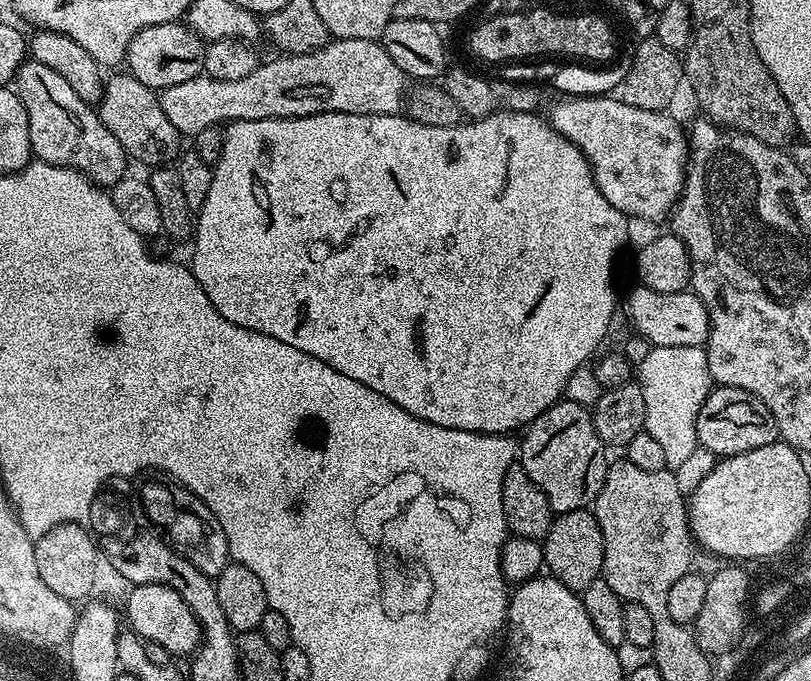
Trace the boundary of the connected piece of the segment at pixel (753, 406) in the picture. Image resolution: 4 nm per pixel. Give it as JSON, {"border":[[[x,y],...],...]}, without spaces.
{"border":[[[713,387],[698,414],[696,439],[699,447],[717,458],[737,456],[750,450],[758,450],[778,440],[776,423],[766,406],[754,394],[737,388]]]}

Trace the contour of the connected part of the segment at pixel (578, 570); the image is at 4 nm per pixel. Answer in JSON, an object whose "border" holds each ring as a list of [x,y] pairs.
{"border":[[[579,508],[573,512],[559,513],[545,534],[542,547],[543,567],[553,580],[562,582],[562,586],[566,586],[571,592],[583,594],[590,582],[601,579],[606,563],[606,549],[595,511]]]}

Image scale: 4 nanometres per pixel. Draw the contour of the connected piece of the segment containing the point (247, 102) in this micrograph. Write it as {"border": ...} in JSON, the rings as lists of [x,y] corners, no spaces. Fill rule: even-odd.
{"border":[[[333,39],[325,48],[319,48],[313,52],[306,54],[291,54],[277,55],[277,60],[268,60],[257,63],[256,69],[250,74],[246,74],[246,78],[238,78],[237,80],[219,80],[207,74],[201,74],[190,78],[190,82],[182,82],[178,86],[170,86],[163,89],[159,93],[160,105],[166,118],[170,118],[170,122],[178,131],[181,137],[195,138],[198,133],[205,130],[207,127],[216,125],[224,126],[234,120],[279,120],[290,116],[317,116],[323,112],[345,112],[346,114],[362,114],[363,116],[391,116],[401,111],[402,105],[405,103],[406,95],[404,96],[404,83],[406,77],[404,71],[394,62],[394,58],[390,58],[390,54],[386,54],[383,43],[375,40],[337,40]]]}

